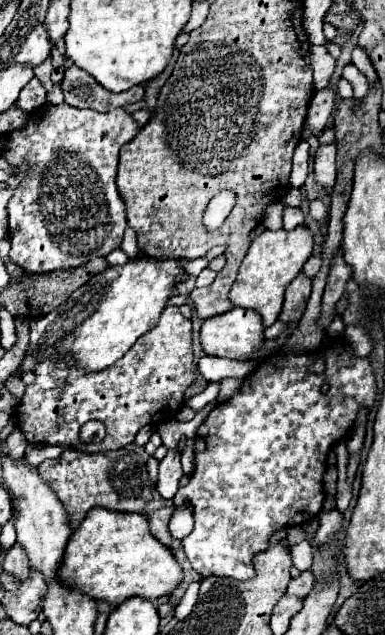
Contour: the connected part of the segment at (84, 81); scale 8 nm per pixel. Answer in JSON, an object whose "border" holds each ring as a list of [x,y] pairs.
{"border":[[[70,65],[66,69],[66,77],[62,79],[60,87],[64,91],[64,101],[68,105],[78,109],[94,109],[100,113],[126,107],[144,97],[142,85],[136,85],[126,93],[110,93],[108,89],[102,89],[102,85],[94,81],[94,77],[90,77],[86,71],[78,69],[76,65]]]}

